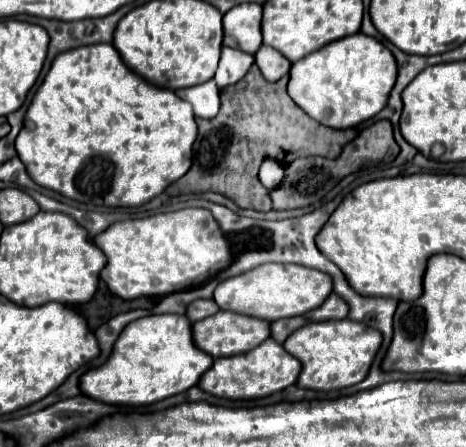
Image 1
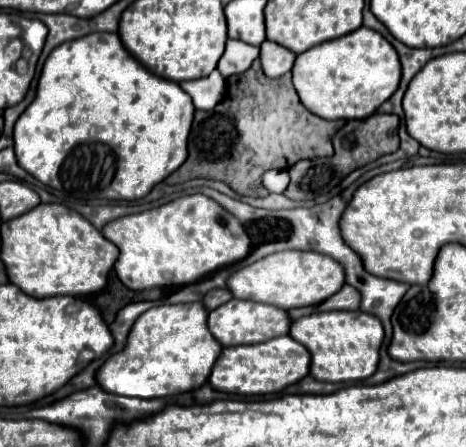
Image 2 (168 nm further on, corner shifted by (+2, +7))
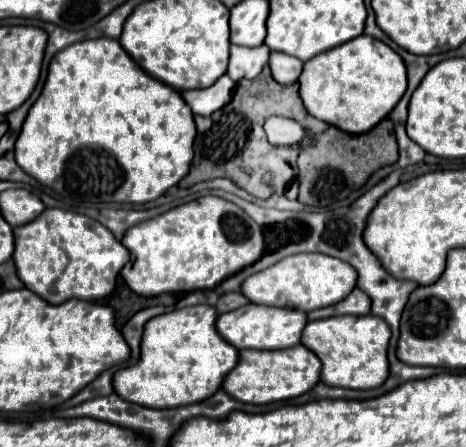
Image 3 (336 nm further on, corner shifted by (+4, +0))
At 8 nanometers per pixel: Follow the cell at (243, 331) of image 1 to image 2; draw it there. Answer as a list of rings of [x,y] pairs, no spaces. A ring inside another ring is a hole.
[[[231,299],[219,309],[213,309],[209,313],[209,331],[219,343],[223,343],[223,347],[243,345],[243,343],[263,343],[273,337],[281,337],[289,333],[289,325],[291,325],[291,317],[287,311],[273,305],[263,305],[243,299]]]

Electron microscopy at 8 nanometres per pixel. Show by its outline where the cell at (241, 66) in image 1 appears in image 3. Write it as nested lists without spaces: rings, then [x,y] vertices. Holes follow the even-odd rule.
[[[265,44],[257,48],[231,46],[227,74],[235,82],[239,82],[241,78],[253,80],[261,72],[261,68],[267,64],[267,60],[269,60],[269,48]]]

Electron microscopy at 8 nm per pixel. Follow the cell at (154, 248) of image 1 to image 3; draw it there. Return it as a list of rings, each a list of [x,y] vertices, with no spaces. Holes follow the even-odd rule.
[[[203,196],[201,200],[187,202],[183,206],[171,208],[161,216],[135,224],[125,232],[121,244],[131,252],[129,262],[121,268],[121,276],[127,282],[127,286],[139,296],[213,290],[221,280],[233,276],[249,264],[255,264],[263,254],[261,228],[239,206],[217,196]]]

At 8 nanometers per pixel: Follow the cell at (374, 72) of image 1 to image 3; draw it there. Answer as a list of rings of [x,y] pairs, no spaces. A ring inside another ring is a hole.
[[[363,34],[307,60],[299,86],[299,96],[313,118],[351,134],[363,134],[379,124],[401,100],[407,88],[407,72],[397,52],[381,40]]]

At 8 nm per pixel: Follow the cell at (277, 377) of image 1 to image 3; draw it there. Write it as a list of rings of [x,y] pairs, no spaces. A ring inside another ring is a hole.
[[[303,344],[287,350],[241,350],[237,366],[225,376],[223,388],[229,396],[249,404],[269,404],[305,394],[319,382],[321,362]]]

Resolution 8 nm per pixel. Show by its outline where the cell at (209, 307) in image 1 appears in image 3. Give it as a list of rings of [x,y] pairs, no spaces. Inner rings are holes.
[[[227,292],[227,294],[219,296],[219,300],[215,304],[215,310],[217,310],[217,314],[223,314],[223,312],[231,312],[239,306],[245,306],[247,302],[249,300],[241,292]]]

